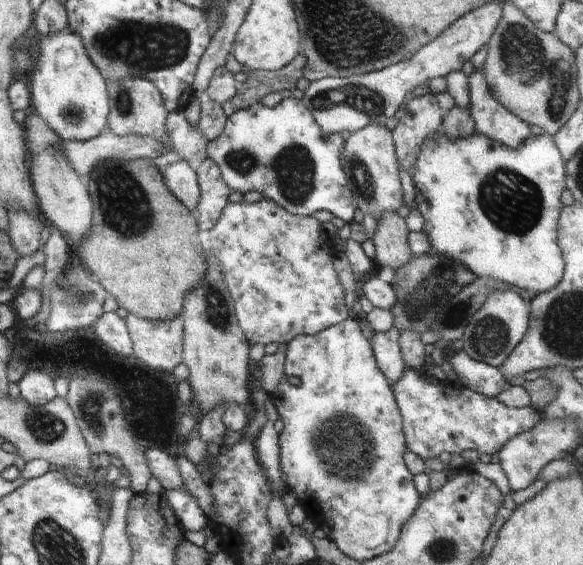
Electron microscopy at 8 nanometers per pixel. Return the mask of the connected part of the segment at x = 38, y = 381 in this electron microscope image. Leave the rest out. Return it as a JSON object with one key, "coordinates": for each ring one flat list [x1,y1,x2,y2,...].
{"coordinates":[[40,370,28,372,18,383,20,397,33,406,43,406,57,398,55,382]]}

